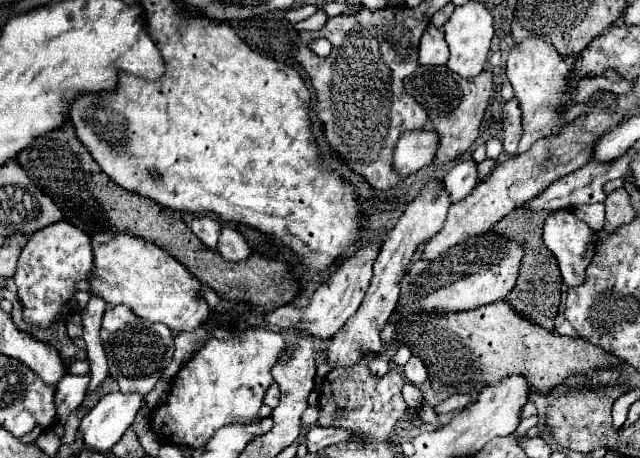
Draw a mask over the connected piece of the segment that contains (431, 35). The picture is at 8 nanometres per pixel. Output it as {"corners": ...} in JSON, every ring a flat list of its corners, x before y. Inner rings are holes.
{"corners":[[429,25,421,37,419,63,421,65,445,65,447,59,449,59,449,47,443,37,443,31]]}

